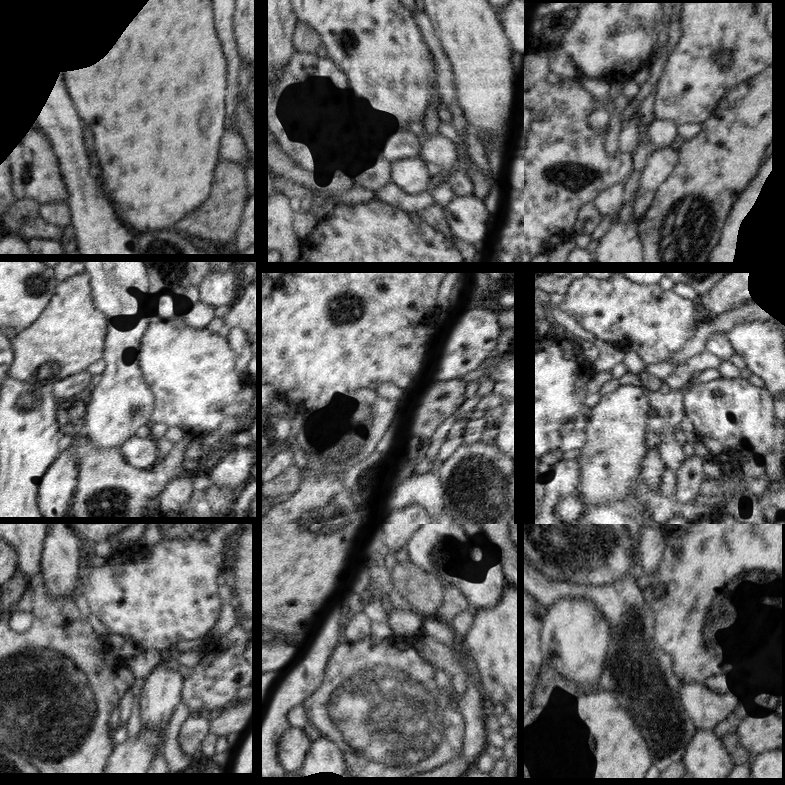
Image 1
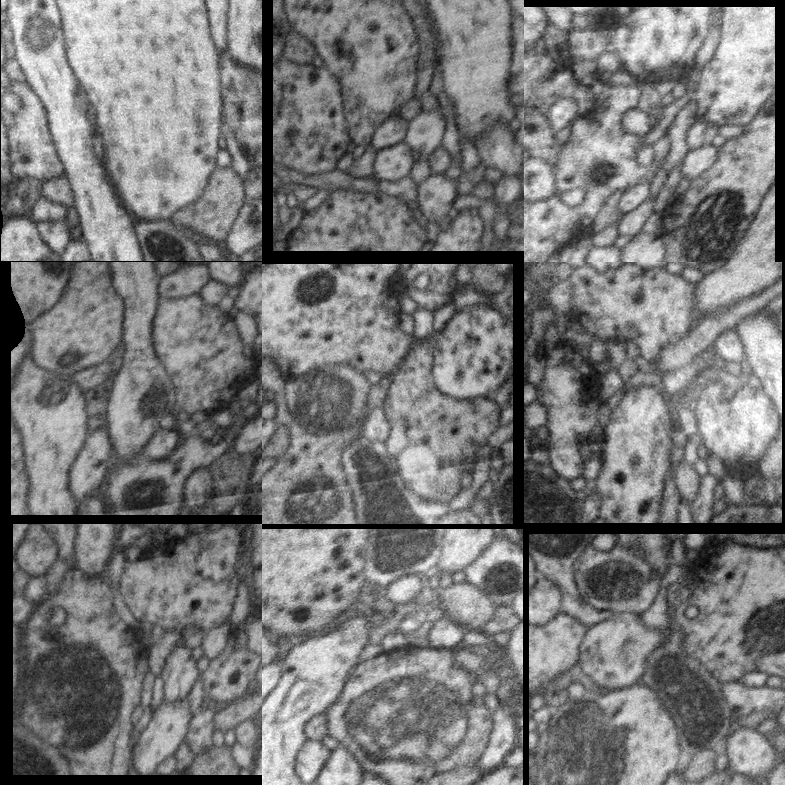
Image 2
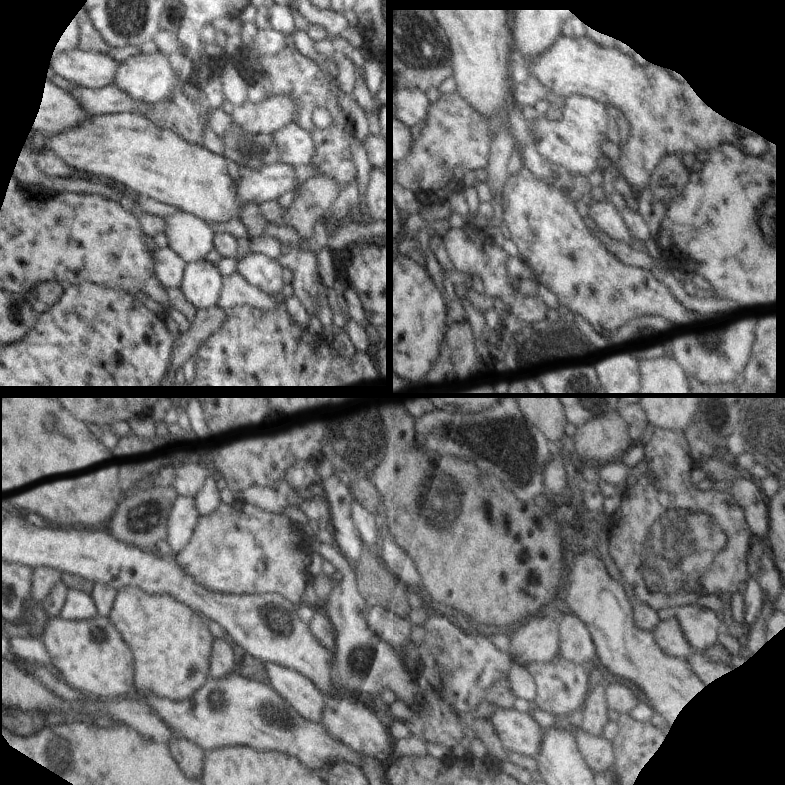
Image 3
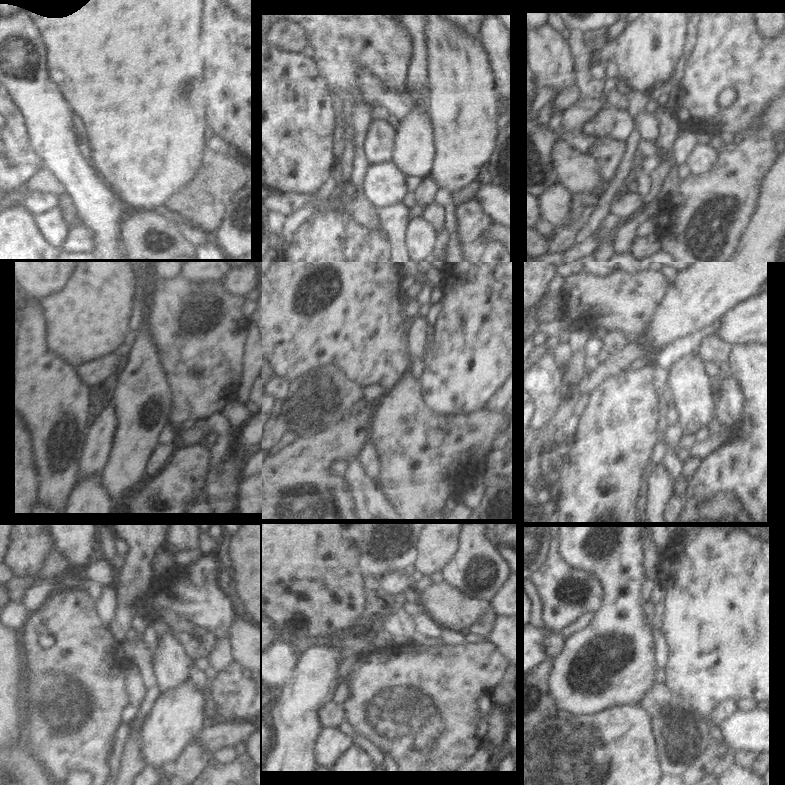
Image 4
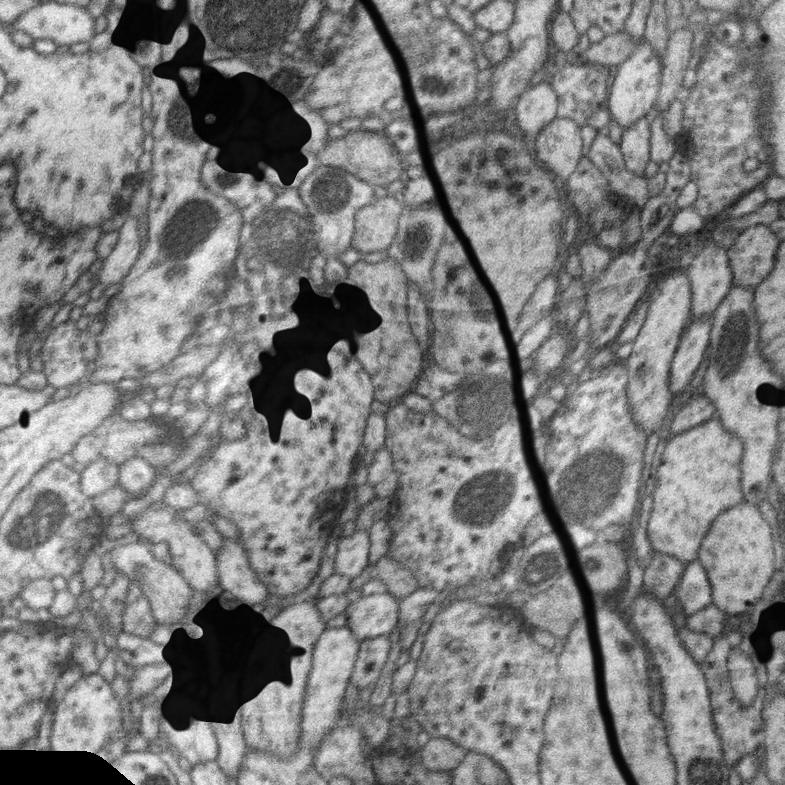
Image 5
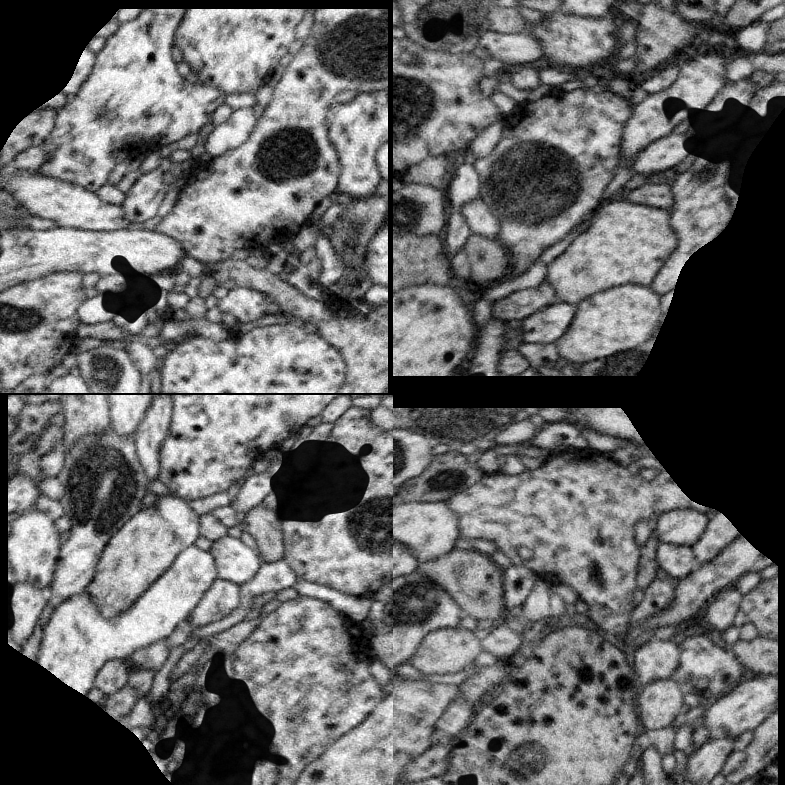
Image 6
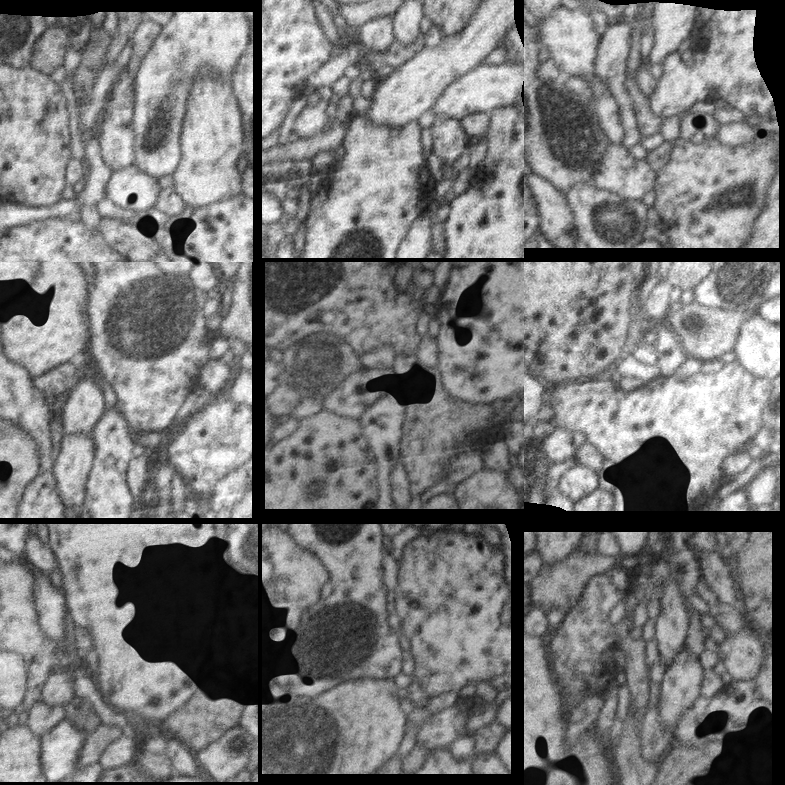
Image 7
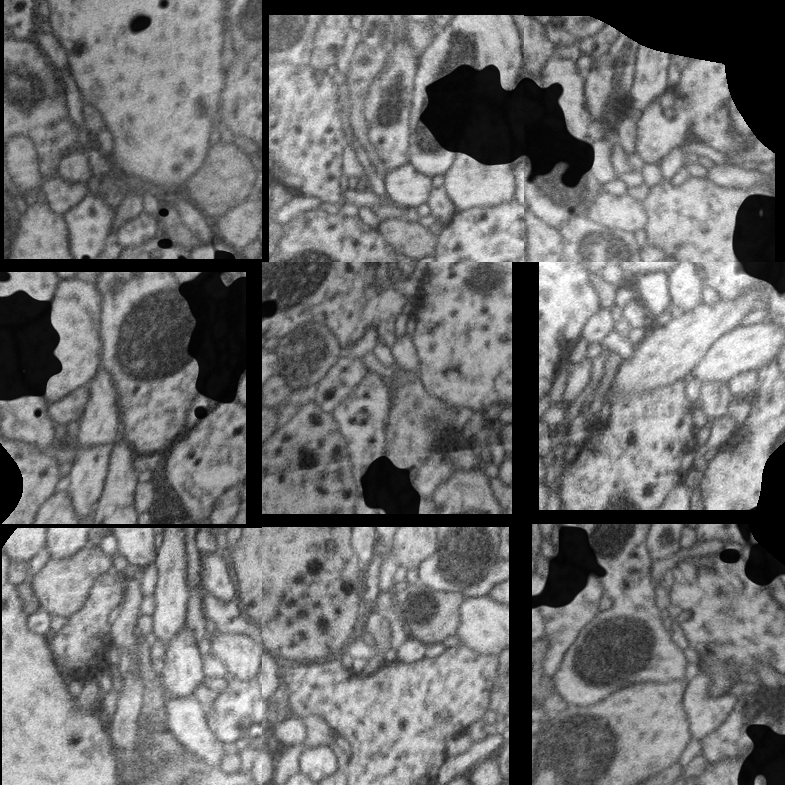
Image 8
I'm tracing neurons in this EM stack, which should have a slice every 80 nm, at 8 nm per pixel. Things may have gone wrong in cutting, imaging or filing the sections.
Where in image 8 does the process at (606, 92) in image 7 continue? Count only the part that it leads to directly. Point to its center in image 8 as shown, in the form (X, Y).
(601, 167)

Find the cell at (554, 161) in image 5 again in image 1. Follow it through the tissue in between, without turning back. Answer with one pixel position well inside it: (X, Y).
(267, 656)

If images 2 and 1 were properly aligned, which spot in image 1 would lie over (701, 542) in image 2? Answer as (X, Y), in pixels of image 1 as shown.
(685, 519)

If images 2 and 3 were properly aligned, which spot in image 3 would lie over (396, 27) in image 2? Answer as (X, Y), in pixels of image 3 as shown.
(83, 209)

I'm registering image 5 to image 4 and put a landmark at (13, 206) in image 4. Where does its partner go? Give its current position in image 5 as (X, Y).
(739, 614)

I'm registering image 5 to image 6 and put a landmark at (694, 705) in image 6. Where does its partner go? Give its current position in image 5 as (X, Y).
(593, 124)

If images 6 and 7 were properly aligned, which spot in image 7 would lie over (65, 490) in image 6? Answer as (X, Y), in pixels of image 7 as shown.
(573, 96)

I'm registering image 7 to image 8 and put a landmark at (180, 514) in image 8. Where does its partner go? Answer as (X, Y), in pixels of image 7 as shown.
(178, 496)

